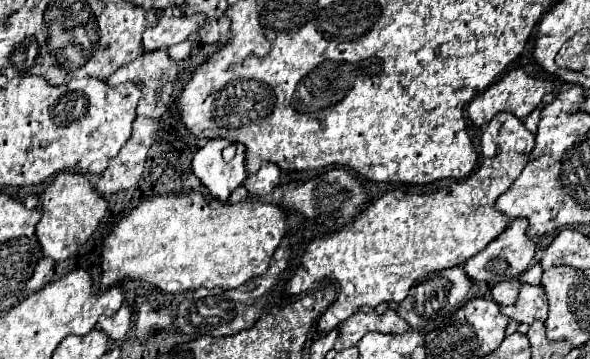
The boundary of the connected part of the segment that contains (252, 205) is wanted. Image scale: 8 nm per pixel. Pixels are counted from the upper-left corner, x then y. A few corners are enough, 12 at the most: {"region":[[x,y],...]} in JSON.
{"region":[[197,191],[137,205],[103,239],[101,291],[235,289],[285,213]]}

